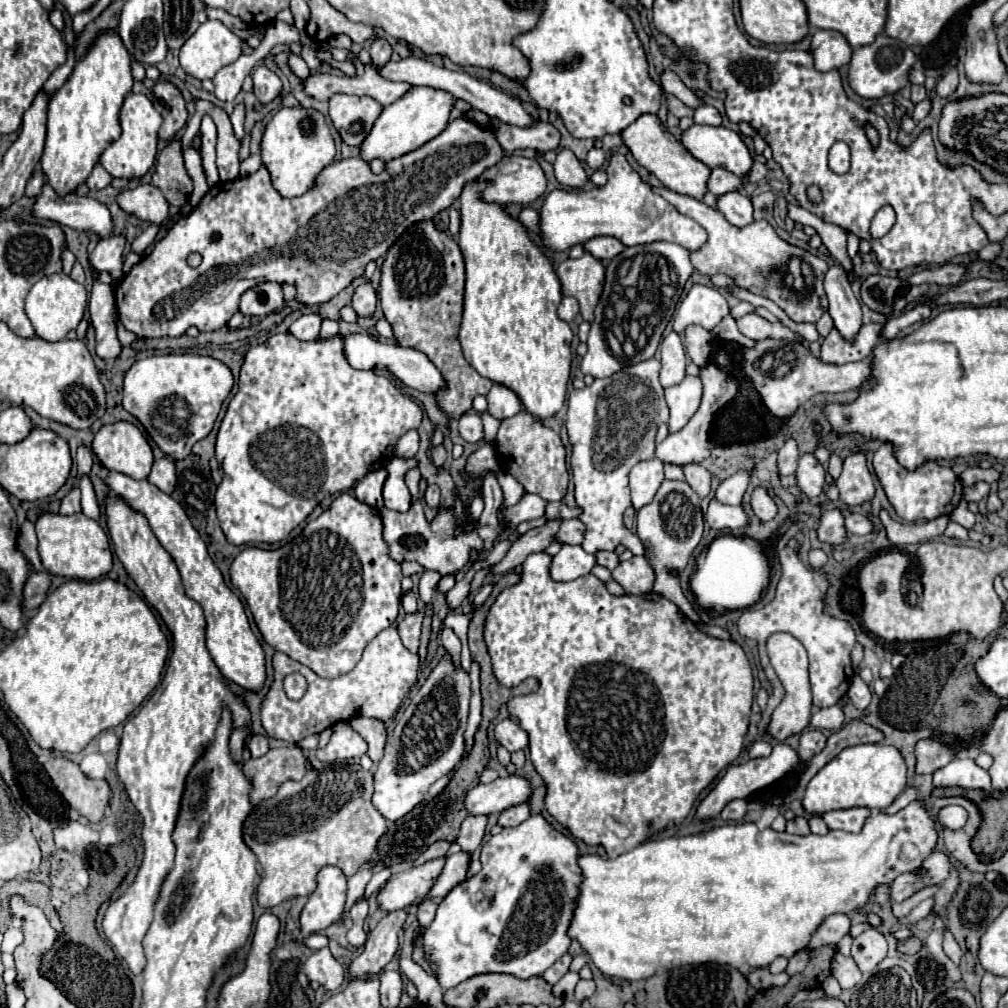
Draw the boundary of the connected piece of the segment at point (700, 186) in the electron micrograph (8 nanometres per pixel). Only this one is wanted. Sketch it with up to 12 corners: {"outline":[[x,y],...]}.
{"outline":[[641,114],[621,132],[637,164],[697,200],[709,168]]}

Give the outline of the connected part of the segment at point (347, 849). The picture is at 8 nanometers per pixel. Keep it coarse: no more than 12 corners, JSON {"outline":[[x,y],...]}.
{"outline":[[309,770],[243,826],[263,908],[351,878],[387,832],[373,772]]}

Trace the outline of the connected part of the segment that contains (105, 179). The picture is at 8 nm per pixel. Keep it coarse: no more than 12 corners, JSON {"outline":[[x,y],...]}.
{"outline":[[97,164],[87,178],[89,190],[109,186],[113,176]]}

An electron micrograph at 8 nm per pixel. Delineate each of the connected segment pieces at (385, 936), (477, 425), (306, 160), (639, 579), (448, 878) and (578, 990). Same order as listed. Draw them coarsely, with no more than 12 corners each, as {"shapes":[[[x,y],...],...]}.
{"shapes":[[[405,910],[389,912],[351,960],[349,978],[377,976],[397,952]],[[477,412],[459,418],[459,434],[465,442],[483,442],[483,424]],[[283,108],[261,160],[273,188],[303,196],[335,158],[321,112]],[[643,556],[611,574],[627,594],[653,590],[653,568]],[[471,854],[447,858],[443,874],[427,896],[447,896],[465,880]],[[579,980],[575,1000],[585,1000],[595,992],[593,980]]]}

